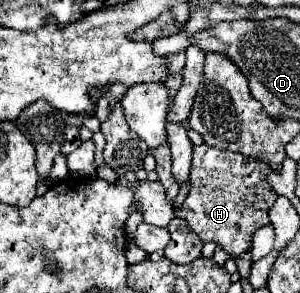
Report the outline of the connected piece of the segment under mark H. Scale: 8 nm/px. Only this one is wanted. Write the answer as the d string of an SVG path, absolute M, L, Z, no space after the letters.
M205 143L197 145L191 165L191 190L184 201L184 205L190 206L177 209L177 217L185 219L201 241L213 241L229 251L231 257L237 257L251 247L253 233L269 223L267 213L279 197L267 183L269 171L271 169L267 169L265 163L241 153L221 151Z

